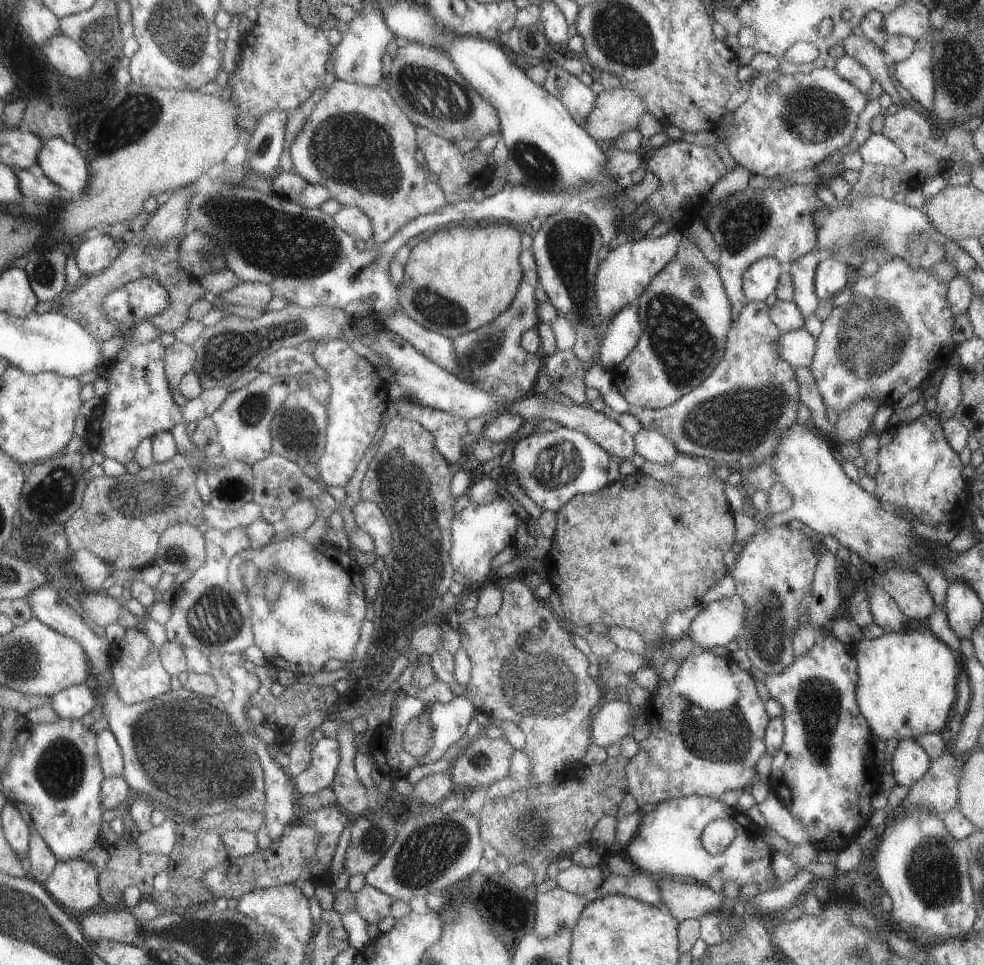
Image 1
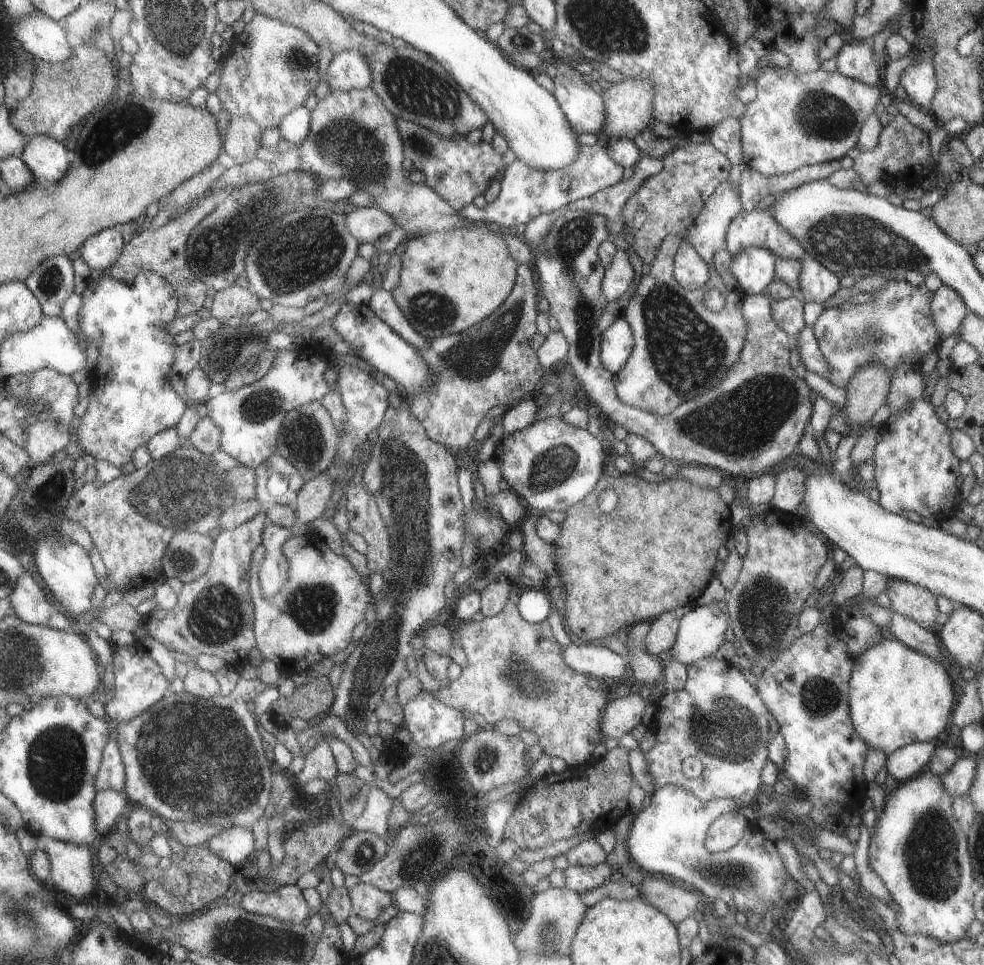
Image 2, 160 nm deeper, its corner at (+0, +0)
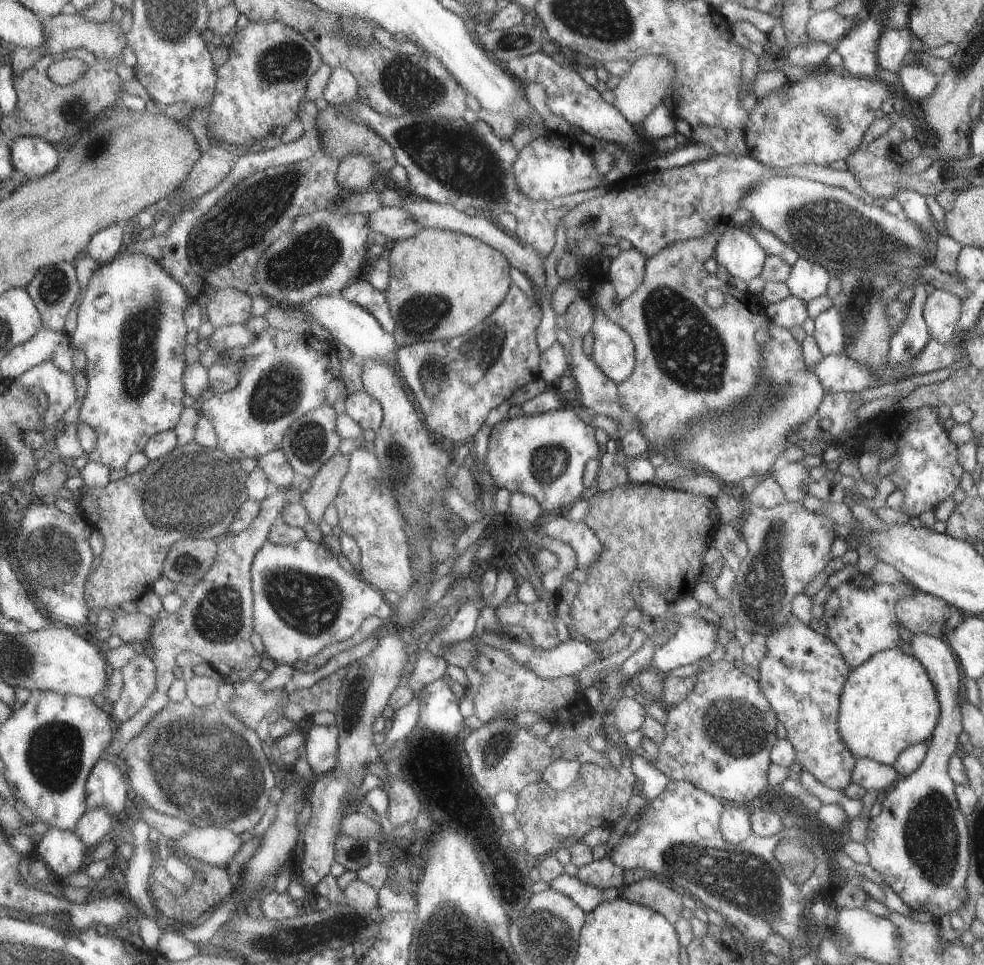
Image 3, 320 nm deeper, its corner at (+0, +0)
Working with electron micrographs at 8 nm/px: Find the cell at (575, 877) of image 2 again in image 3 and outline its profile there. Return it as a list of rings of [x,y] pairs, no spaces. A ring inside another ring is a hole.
[[[605,857],[594,859],[592,862],[577,868],[574,876],[579,882],[601,890],[621,889],[624,886],[623,869],[615,866]]]

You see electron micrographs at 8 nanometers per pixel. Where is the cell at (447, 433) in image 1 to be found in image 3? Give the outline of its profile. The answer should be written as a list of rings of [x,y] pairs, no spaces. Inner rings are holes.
[[[515,284],[507,290],[501,306],[469,333],[450,340],[420,341],[401,347],[397,356],[397,371],[404,380],[413,400],[423,415],[430,432],[440,434],[453,442],[469,443],[480,433],[489,412],[509,398],[525,382],[537,378],[539,350],[535,350],[535,328],[539,328],[541,310]]]

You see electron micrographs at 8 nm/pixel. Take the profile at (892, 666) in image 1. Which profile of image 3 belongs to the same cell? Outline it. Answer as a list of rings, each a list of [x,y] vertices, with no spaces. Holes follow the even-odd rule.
[[[899,647],[881,650],[857,668],[853,668],[839,694],[837,730],[841,741],[855,759],[866,757],[881,765],[892,766],[895,758],[905,748],[928,741],[937,724],[937,718],[939,718],[939,702],[925,668],[915,658],[902,652]]]

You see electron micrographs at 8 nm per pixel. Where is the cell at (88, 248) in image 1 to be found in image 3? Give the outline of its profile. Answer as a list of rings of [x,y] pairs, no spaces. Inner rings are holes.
[[[122,221],[101,230],[85,248],[85,255],[95,258],[100,265],[111,264],[120,256],[119,250],[123,248],[125,226],[127,226],[127,222]]]

